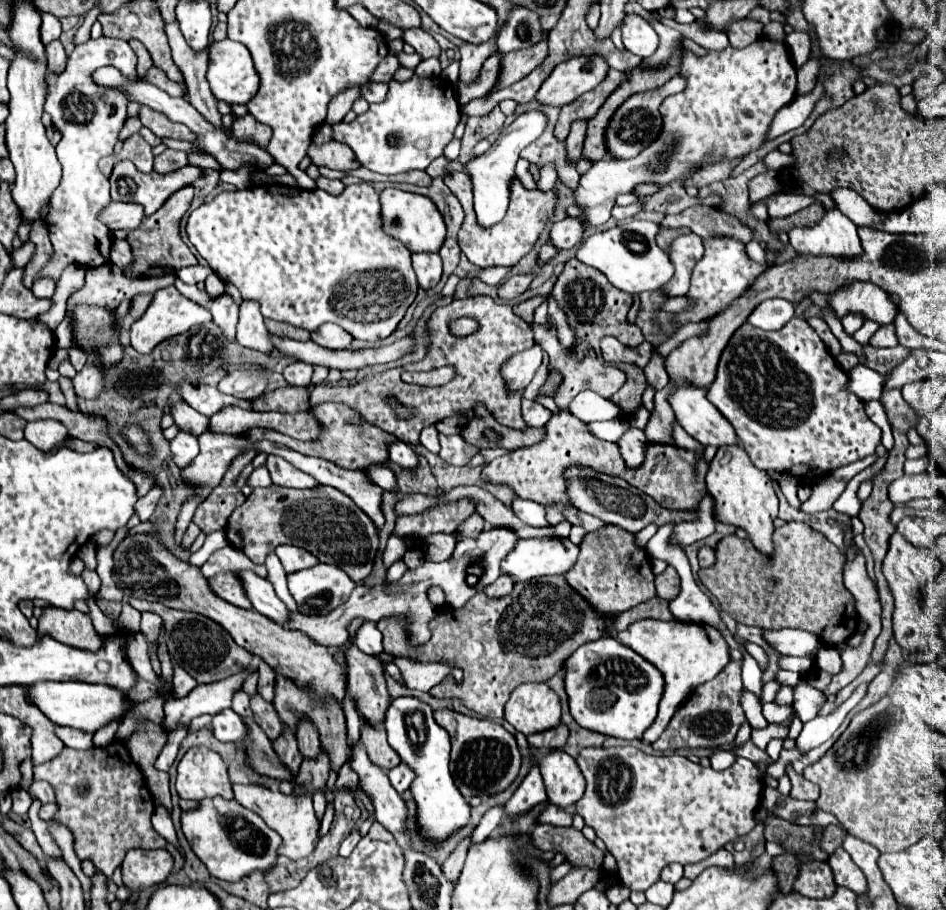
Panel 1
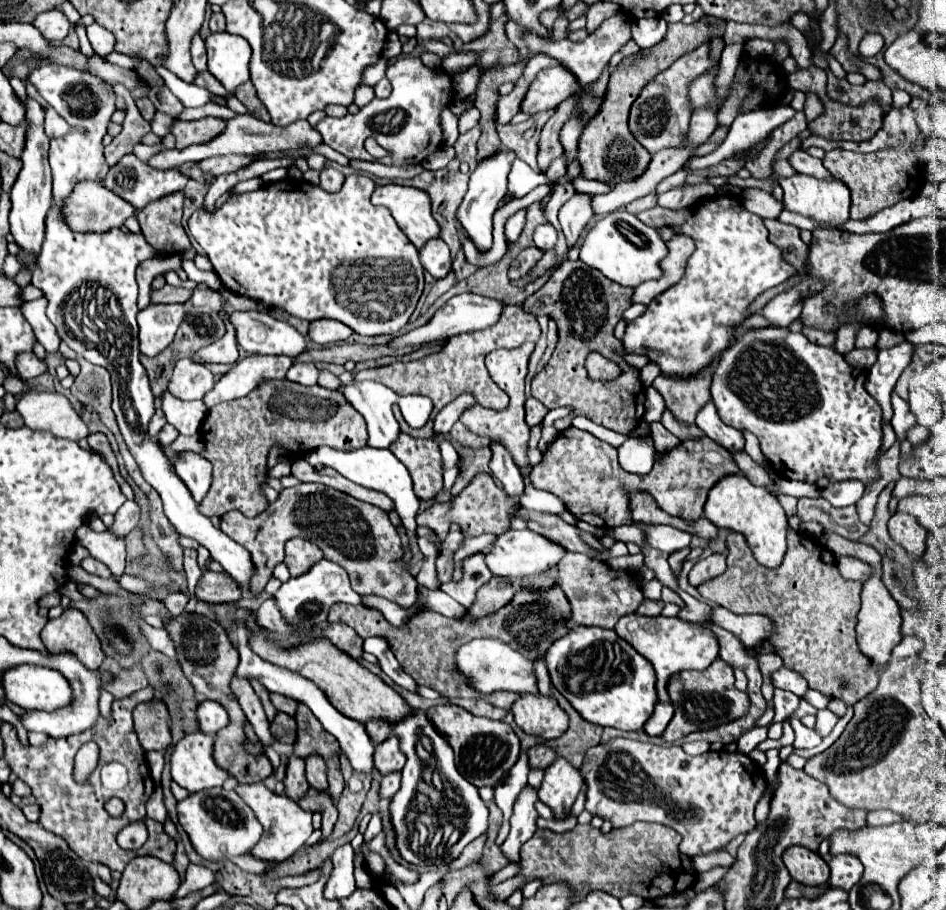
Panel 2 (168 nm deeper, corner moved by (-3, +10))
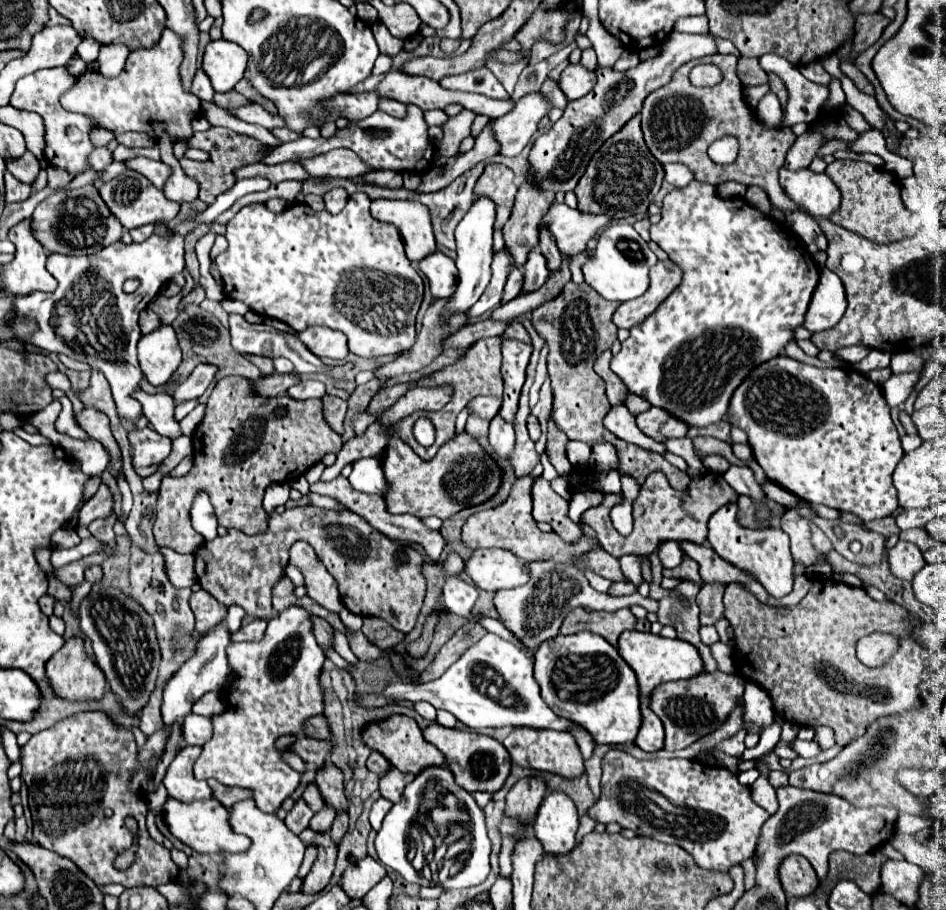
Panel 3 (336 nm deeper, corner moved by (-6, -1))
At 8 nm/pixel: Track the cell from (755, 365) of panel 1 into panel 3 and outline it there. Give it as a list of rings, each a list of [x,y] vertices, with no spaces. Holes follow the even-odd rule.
[[[778,355],[778,359],[770,359],[768,363],[760,363],[758,367],[754,367],[754,371],[750,371],[748,379],[744,379],[744,383],[740,383],[740,387],[732,393],[730,399],[730,407],[726,413],[730,425],[740,427],[742,431],[746,431],[754,459],[758,461],[758,465],[764,469],[766,477],[778,485],[782,485],[784,489],[788,489],[790,493],[794,493],[796,497],[808,501],[808,503],[822,503],[828,507],[834,507],[838,511],[850,511],[856,513],[862,521],[872,521],[872,519],[882,519],[892,515],[898,509],[898,499],[896,499],[896,487],[892,485],[892,471],[898,465],[898,461],[902,459],[904,451],[900,447],[900,437],[896,433],[896,427],[890,419],[890,407],[884,401],[882,389],[872,383],[866,375],[862,375],[860,371],[854,369],[840,369],[840,367],[830,367],[830,369],[822,369],[822,367],[814,367],[808,363],[800,363],[792,357],[786,355]]]

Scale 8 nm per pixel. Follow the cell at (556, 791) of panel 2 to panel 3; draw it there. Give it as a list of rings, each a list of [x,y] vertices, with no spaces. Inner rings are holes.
[[[550,791],[534,819],[534,833],[542,841],[546,853],[562,855],[576,845],[578,809],[570,795],[562,791]]]

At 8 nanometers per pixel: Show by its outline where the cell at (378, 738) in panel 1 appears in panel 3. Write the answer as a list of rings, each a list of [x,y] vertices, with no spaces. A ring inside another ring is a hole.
[[[390,767],[388,773],[384,773],[380,777],[380,793],[382,797],[390,799],[392,803],[396,803],[404,791],[404,787],[414,779],[414,775],[408,775],[408,773],[402,773],[402,771],[396,771],[396,767]]]

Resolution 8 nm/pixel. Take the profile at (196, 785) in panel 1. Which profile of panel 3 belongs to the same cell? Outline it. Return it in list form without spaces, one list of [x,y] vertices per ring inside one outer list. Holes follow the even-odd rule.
[[[186,745],[178,751],[174,761],[170,763],[166,777],[164,777],[164,785],[172,799],[192,803],[192,801],[202,801],[202,799],[212,797],[210,785],[206,781],[198,781],[192,775],[192,767],[194,767],[200,751],[202,751],[202,747]]]

